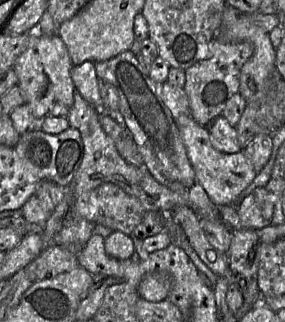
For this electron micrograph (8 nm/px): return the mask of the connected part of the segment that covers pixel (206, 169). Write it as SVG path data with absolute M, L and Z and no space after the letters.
M190 114L176 119L189 161L196 177L215 206L239 202L244 190L256 177L256 171L245 152L226 154L216 150L210 141L209 130L196 122Z

